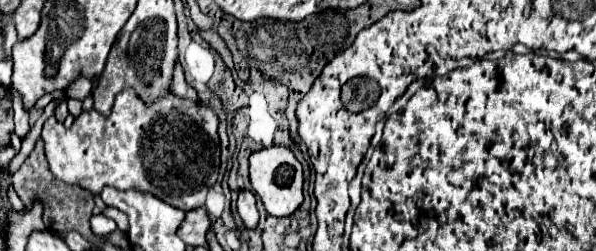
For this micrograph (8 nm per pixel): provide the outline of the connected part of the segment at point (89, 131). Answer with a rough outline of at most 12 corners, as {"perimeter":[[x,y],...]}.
{"perimeter":[[122,91],[108,117],[44,121],[56,179],[204,205],[218,117]]}

